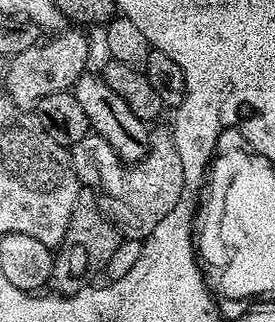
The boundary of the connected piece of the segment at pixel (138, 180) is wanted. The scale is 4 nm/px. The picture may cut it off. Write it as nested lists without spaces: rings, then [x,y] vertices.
[[[89,134],[82,138],[82,142],[71,145],[70,155],[72,169],[81,185],[97,184],[108,196],[113,196],[118,203],[124,204],[126,211],[132,215],[132,221],[126,228],[129,240],[143,241],[178,206],[184,189],[184,175],[182,174],[182,160],[178,156],[149,156],[148,153],[132,163],[125,163],[120,156],[106,142],[106,138]]]

